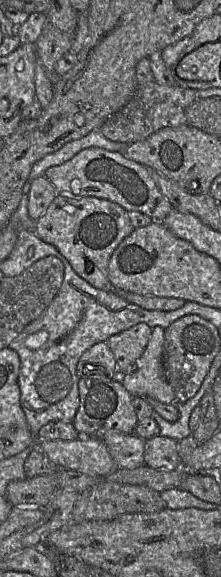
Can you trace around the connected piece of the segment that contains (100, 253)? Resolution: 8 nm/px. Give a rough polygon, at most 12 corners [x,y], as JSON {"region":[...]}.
{"region":[[58,193],[34,223],[95,288],[146,310],[183,299],[117,290],[111,255],[134,229],[125,209]]}

